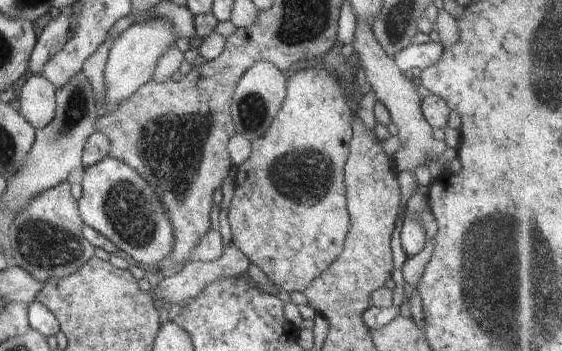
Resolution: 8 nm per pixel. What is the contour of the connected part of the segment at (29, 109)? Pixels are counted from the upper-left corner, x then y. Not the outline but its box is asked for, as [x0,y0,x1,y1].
[18,75,57,131]

